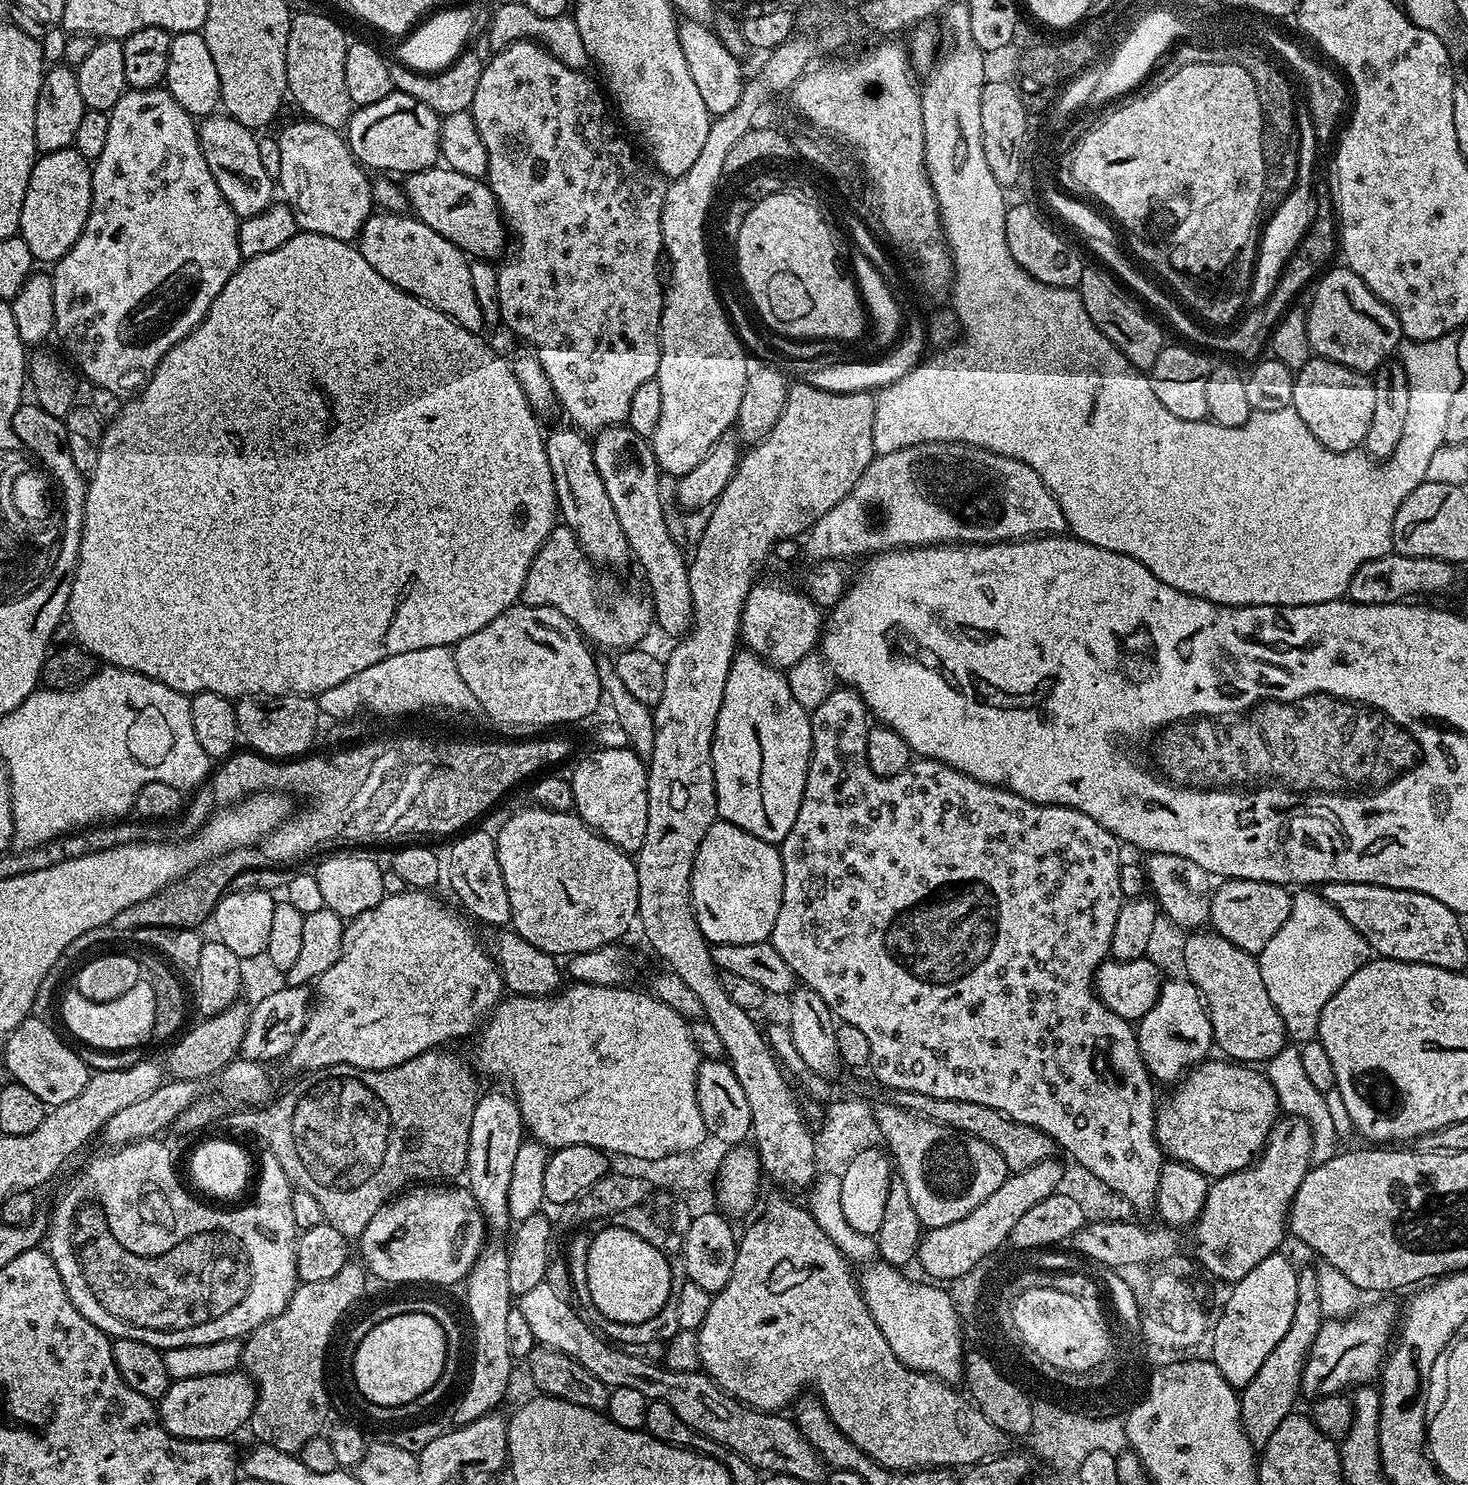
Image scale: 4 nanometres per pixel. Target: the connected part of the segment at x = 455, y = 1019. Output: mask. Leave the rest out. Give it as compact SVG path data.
M405 890L393 896L384 895L378 902L378 906L370 906L370 910L362 910L362 914L351 917L345 923L344 937L342 938L342 954L338 954L338 962L322 974L315 985L316 992L320 997L315 997L308 1013L308 1020L304 1024L302 1034L294 1042L294 1046L288 1051L286 1063L292 1068L304 1068L305 1073L317 1072L320 1068L329 1068L345 1064L362 1070L374 1070L381 1072L387 1068L397 1068L402 1062L410 1058L420 1056L424 1052L431 1052L437 1046L444 1046L447 1040L454 1040L458 1036L468 1036L477 1031L481 1022L487 1021L492 1014L492 1009L500 1003L505 995L504 980L500 976L500 970L496 967L489 949L484 948L476 941L476 936L447 908L424 890Z

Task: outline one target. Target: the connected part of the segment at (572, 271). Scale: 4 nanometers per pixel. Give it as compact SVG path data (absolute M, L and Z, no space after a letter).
M531 38L505 44L497 52L500 53L492 61L489 59L485 63L482 78L478 78L478 90L474 90L474 102L470 111L478 126L478 134L482 134L482 142L486 146L487 186L504 214L507 231L511 235L512 232L516 235L517 248L513 250L512 257L510 252L507 259L496 268L500 318L503 327L508 327L518 339L525 340L529 344L525 345L532 355L538 358L542 370L546 370L546 378L550 378L550 386L554 386L559 407L561 409L564 407L565 414L573 420L571 423L585 433L595 434L604 431L605 428L614 428L618 424L625 423L630 414L630 402L638 386L642 386L642 382L650 382L656 378L660 361L660 319L664 313L666 295L662 280L660 284L660 260L662 264L664 247L660 223L669 181L661 172L656 171L651 163L643 159L640 161L636 157L636 152L632 149L633 141L625 135L621 125L614 119L601 85L595 79L592 81L587 76L589 74L587 71L566 66L544 45L536 43Z

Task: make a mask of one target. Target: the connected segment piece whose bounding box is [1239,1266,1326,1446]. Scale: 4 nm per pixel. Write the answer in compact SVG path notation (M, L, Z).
M1315 1267L1300 1268L1297 1278L1297 1302L1295 1303L1294 1318L1290 1328L1283 1335L1278 1346L1270 1352L1266 1362L1258 1374L1254 1375L1248 1385L1239 1393L1240 1420L1244 1424L1244 1432L1250 1438L1253 1446L1263 1446L1278 1430L1278 1426L1287 1416L1293 1415L1296 1396L1301 1395L1300 1379L1304 1373L1304 1363L1308 1352L1312 1349L1314 1338L1323 1326L1326 1317L1322 1314L1322 1301L1318 1298L1318 1278Z

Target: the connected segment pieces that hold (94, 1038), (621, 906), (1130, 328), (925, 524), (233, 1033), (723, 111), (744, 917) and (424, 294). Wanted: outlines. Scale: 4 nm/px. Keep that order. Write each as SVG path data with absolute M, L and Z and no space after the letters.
M141 978L121 997L110 1001L94 1000L88 994L63 993L58 1012L64 1015L64 1024L80 1040L96 1048L132 1048L152 1036L154 1026L154 990L152 982Z
M527 806L528 808L520 808L516 813L513 814L512 817L509 818L508 821L505 822L504 825L501 826L500 832L497 831L495 833L496 838L496 853L498 854L498 866L502 870L502 878L506 882L506 894L510 898L510 910L512 911L512 918L510 921L511 927L522 937L526 942L530 942L534 946L538 946L538 950L542 950L543 952L550 953L551 956L555 956L557 958L567 958L578 952L589 952L590 950L594 950L595 948L601 948L602 946L606 946L607 944L617 943L621 938L620 935L623 934L624 931L627 930L628 927L633 927L634 921L637 919L636 911L638 910L638 874L636 873L636 862L635 859L629 853L623 852L618 846L614 846L609 840L604 840L600 837L597 832L593 832L592 829L586 827L583 822L581 822L579 816L573 814L572 812L555 812L554 810L550 810L549 808L542 808L539 806Z
M1086 266L1078 285L1082 306L1086 306L1090 322L1094 322L1094 326L1098 326L1098 330L1102 330L1102 334L1106 334L1106 338L1110 338L1110 342L1114 342L1114 346L1122 350L1122 354L1135 368L1151 370L1154 362L1158 362L1158 354L1166 346L1163 330L1135 304L1137 301L1108 268L1097 267Z
M930 442L906 446L902 450L894 450L890 454L882 454L872 459L870 466L866 466L862 478L858 478L854 490L850 490L850 494L846 494L846 498L842 498L842 502L838 502L834 510L822 514L822 518L818 518L816 525L808 529L806 541L808 540L808 552L813 556L813 561L849 562L848 560L854 559L855 556L871 558L877 552L890 552L893 548L924 548L927 544L1007 544L1013 540L1027 540L1034 536L1058 536L1065 531L1065 528L1062 506L1058 506L1054 494L1050 494L1042 478L1038 478L1038 474L1034 474L1034 470L1030 470L1028 464L1018 462L1014 458L1006 458L1002 454L975 448L969 444Z
M237 1002L218 1014L201 1019L199 1021L201 1024L194 1025L192 1029L189 1027L171 1045L173 1048L168 1052L168 1068L166 1064L167 1075L174 1080L199 1080L204 1082L207 1081L207 1076L213 1075L212 1077L215 1077L223 1072L227 1064L231 1064L240 1056L242 1038L248 1029L249 1011L249 1005L246 1006L244 1002Z
M695 20L679 21L678 42L682 42L682 54L686 57L686 66L698 85L698 94L702 94L702 102L706 102L709 116L732 116L740 100L744 97L746 75L740 69L741 61L717 38L715 31L708 24L698 24Z
M717 819L698 846L692 871L692 909L704 939L709 945L768 940L782 906L783 885L779 847Z
M377 211L368 217L358 237L358 247L362 258L402 291L409 292L414 298L434 306L442 314L477 334L485 331L482 307L478 306L470 278L469 257L454 242L442 238L430 226L423 224L412 214Z

